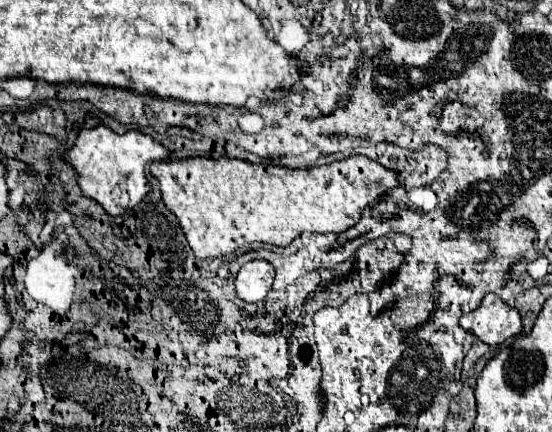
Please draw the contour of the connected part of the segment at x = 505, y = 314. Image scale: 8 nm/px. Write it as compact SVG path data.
M486 294L476 310L460 318L460 326L484 344L496 346L520 334L522 318L516 308L502 302L496 294Z

